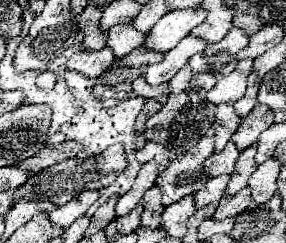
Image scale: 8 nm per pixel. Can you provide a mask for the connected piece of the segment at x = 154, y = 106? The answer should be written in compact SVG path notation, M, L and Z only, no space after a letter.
M147 99L145 101L145 104L140 111L140 117L138 117L138 123L136 123L136 127L138 127L138 133L142 133L142 131L144 131L144 125L146 125L148 117L158 112L161 108L162 104L155 100Z

